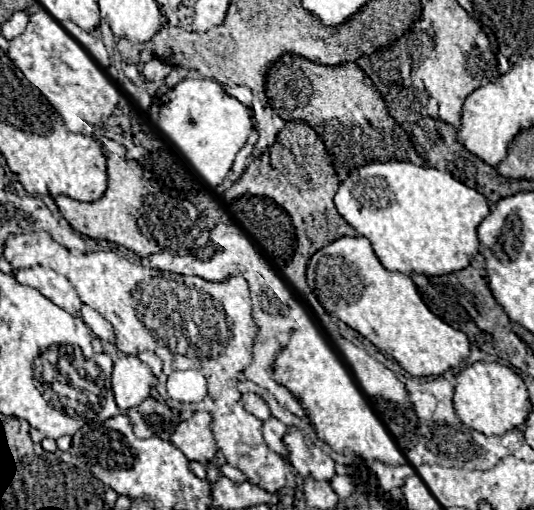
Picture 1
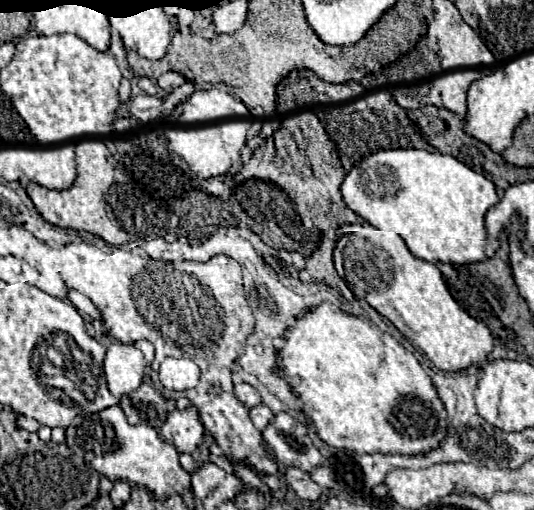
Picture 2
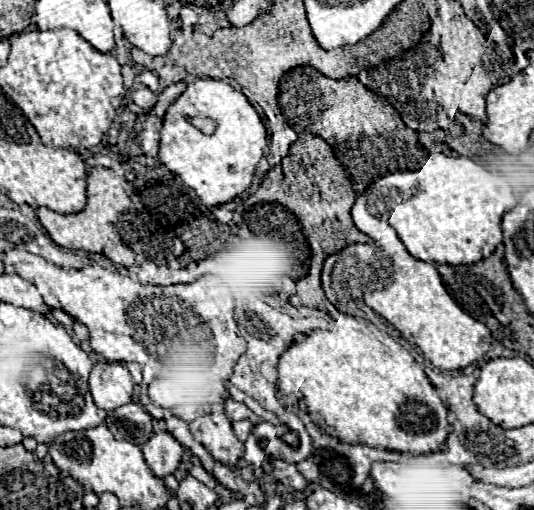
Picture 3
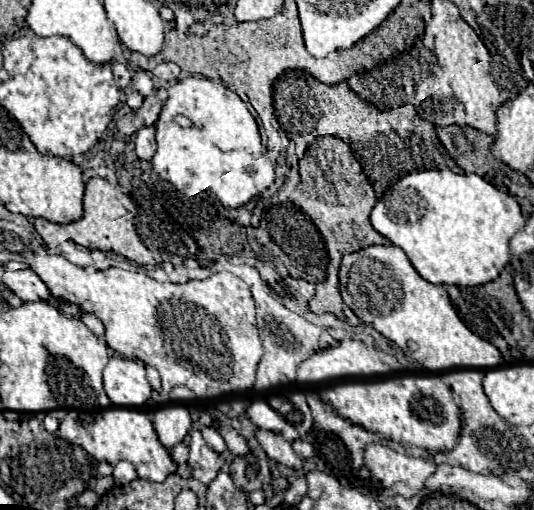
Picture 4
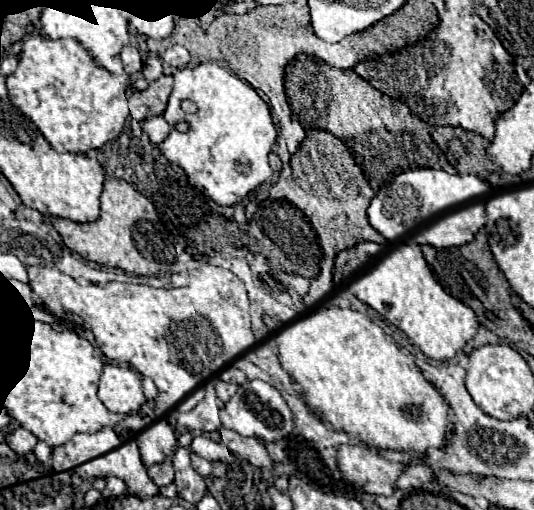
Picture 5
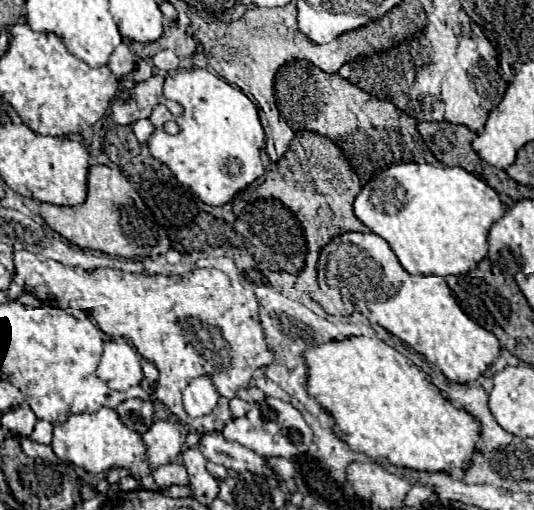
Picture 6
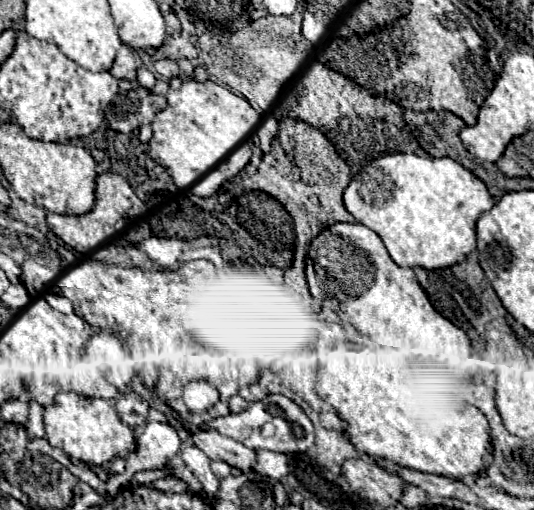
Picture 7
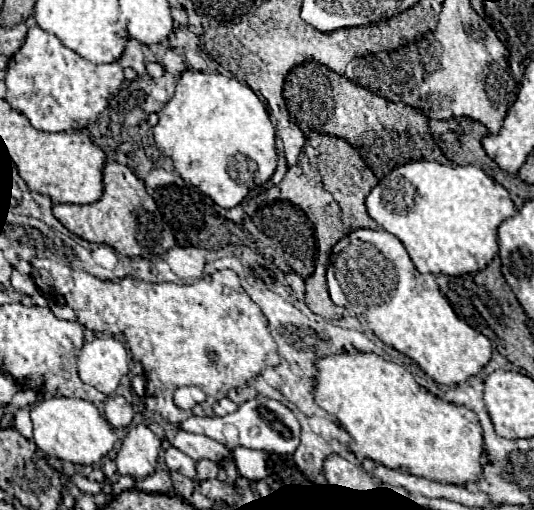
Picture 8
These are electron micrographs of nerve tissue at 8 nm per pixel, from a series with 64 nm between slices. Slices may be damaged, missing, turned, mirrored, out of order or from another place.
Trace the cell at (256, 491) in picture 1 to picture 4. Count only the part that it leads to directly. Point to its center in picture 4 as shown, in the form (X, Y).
(205, 465)

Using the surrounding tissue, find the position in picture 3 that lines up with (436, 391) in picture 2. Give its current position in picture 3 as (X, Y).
(432, 388)

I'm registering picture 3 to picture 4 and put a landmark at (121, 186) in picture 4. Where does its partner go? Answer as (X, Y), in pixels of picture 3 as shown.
(126, 178)

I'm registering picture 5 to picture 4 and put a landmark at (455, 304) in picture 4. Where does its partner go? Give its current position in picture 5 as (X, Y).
(430, 265)

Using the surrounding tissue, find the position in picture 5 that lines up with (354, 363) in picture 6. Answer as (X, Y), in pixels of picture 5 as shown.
(335, 342)

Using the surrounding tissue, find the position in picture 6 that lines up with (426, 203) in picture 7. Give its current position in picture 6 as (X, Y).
(439, 212)

